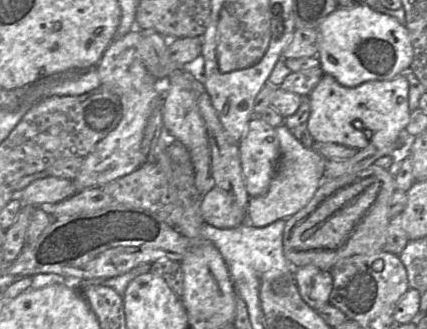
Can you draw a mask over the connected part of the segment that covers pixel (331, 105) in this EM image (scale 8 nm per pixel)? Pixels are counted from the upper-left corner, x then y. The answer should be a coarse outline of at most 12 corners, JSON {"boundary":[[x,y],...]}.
{"boundary":[[403,73],[344,87],[325,74],[308,130],[356,150],[399,140],[410,121]]}

